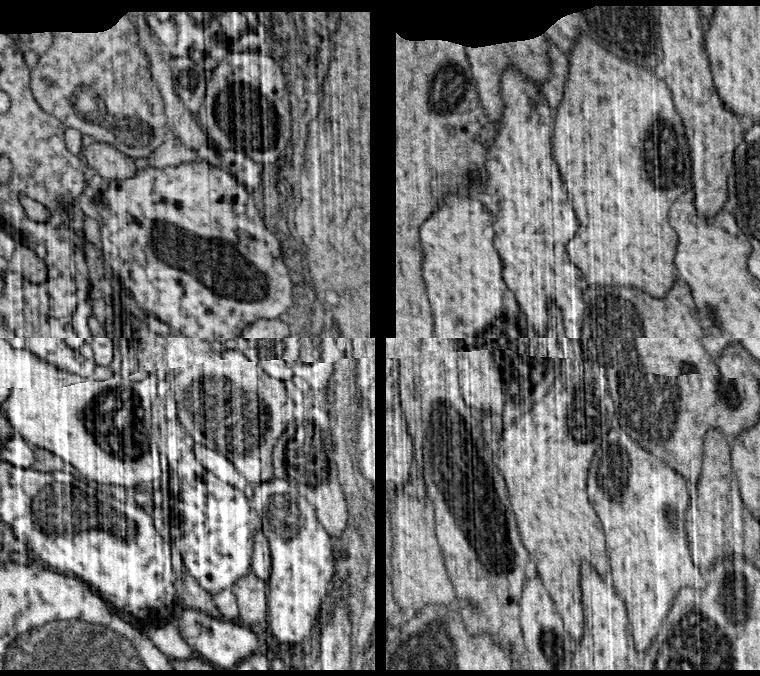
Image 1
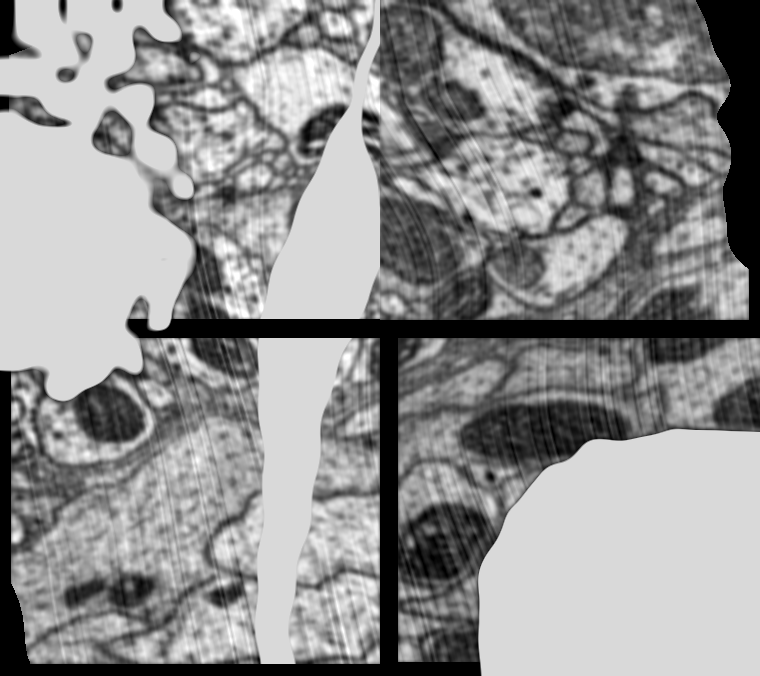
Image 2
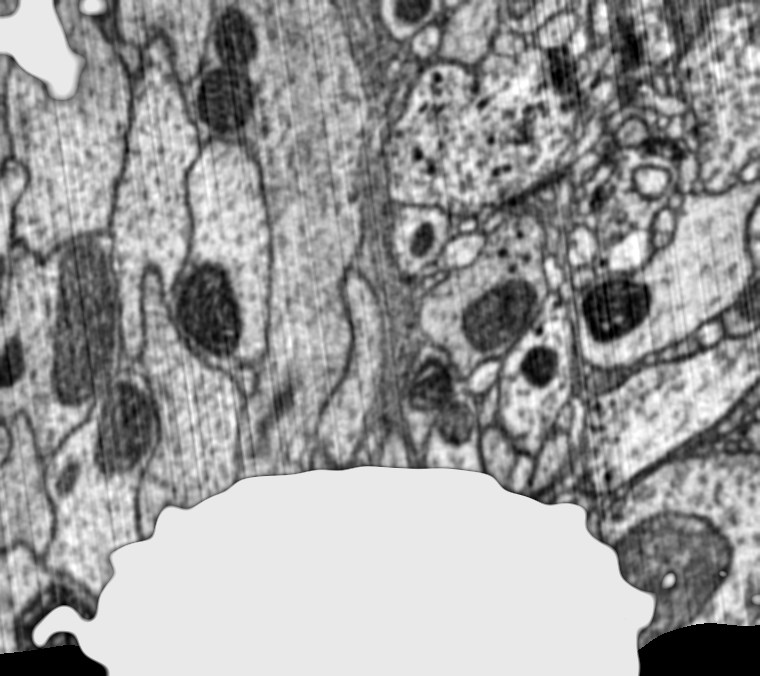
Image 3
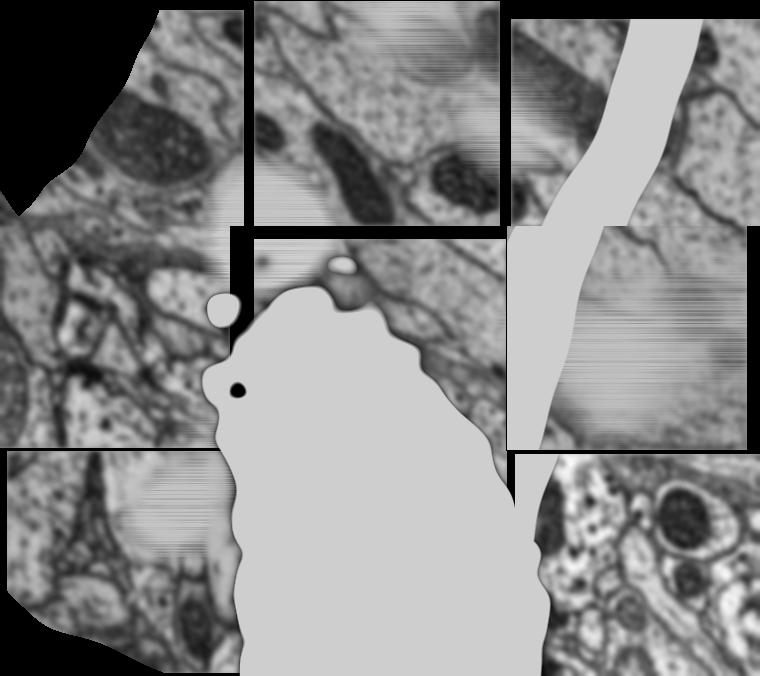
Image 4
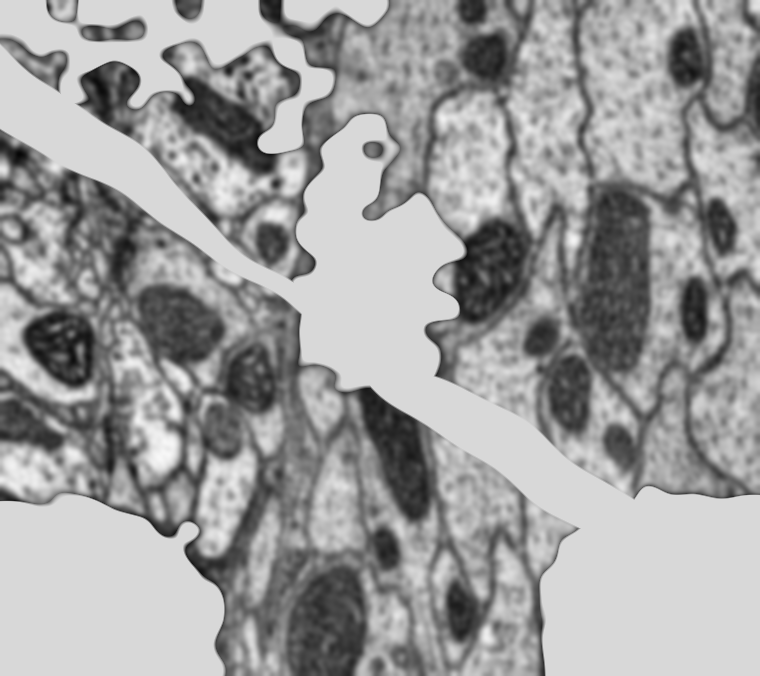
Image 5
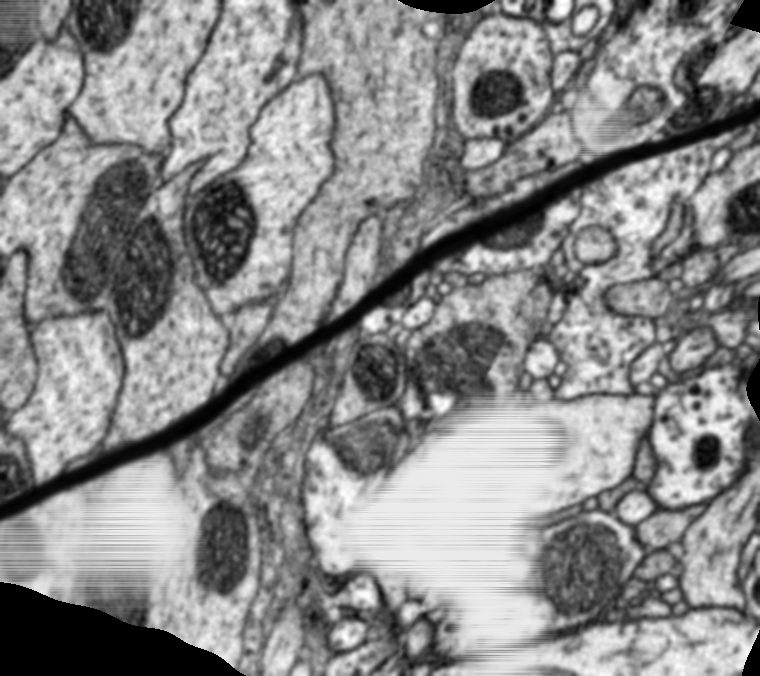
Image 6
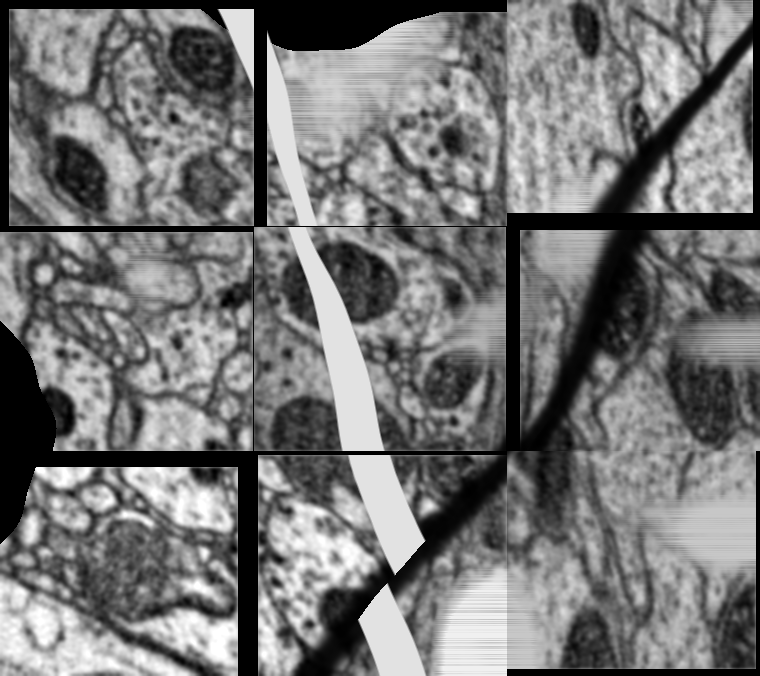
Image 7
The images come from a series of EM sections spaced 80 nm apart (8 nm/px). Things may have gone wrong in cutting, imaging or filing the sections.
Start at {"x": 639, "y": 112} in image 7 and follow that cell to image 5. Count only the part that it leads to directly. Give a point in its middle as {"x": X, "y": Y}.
{"x": 542, "y": 92}

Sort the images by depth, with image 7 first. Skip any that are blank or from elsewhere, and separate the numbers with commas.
7, 6, 2, 1, 5, 4, 3

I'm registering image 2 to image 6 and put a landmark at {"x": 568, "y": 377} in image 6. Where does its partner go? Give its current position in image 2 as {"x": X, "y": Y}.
{"x": 258, "y": 149}

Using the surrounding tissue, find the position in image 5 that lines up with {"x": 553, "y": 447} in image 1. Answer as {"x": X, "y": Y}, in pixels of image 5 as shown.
{"x": 510, "y": 355}

